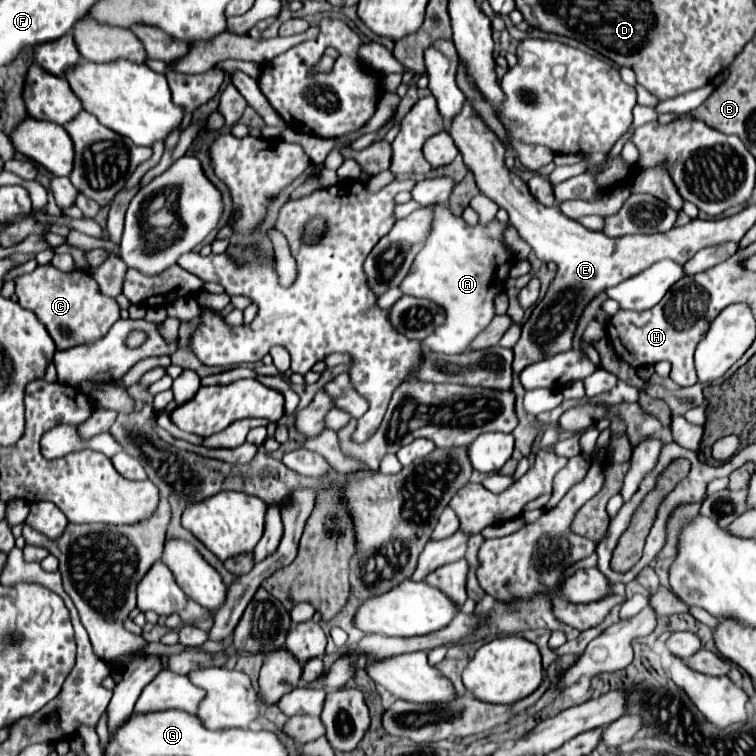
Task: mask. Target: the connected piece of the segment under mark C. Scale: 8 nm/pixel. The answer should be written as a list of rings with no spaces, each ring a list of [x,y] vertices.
[[[40,265],[32,273],[18,277],[14,283],[18,303],[24,309],[34,311],[34,315],[54,339],[56,349],[68,349],[80,343],[92,343],[96,339],[102,339],[120,319],[120,307],[116,299],[102,295],[98,283],[88,271],[74,269],[70,273],[64,273],[54,265]]]

